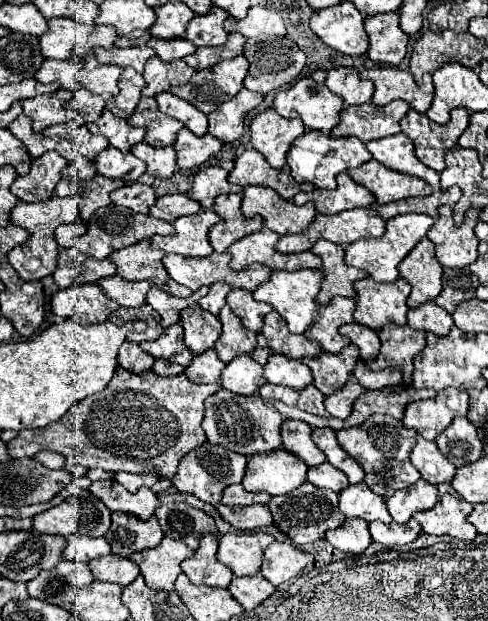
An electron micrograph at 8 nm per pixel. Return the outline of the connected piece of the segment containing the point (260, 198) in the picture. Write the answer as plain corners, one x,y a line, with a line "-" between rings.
247,185
243,189
241,211
245,217
261,215
265,227
277,235
291,235
303,231
315,217
315,205
305,203
297,207
293,201
281,199
271,187

